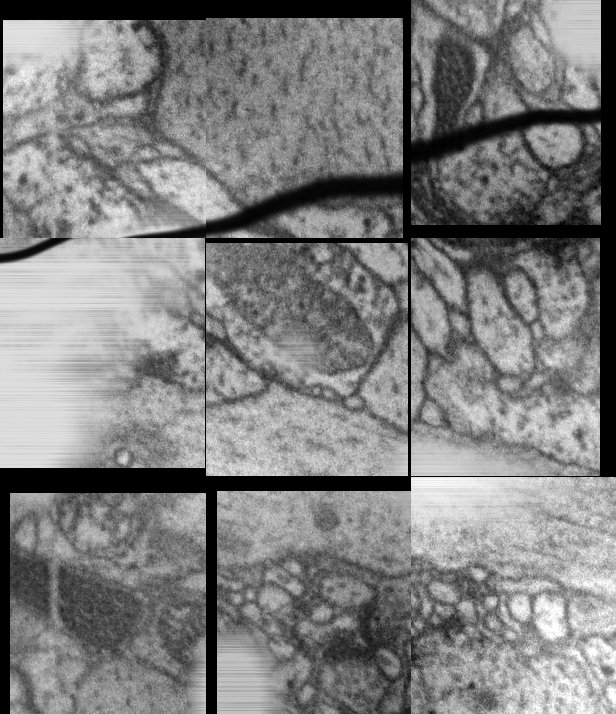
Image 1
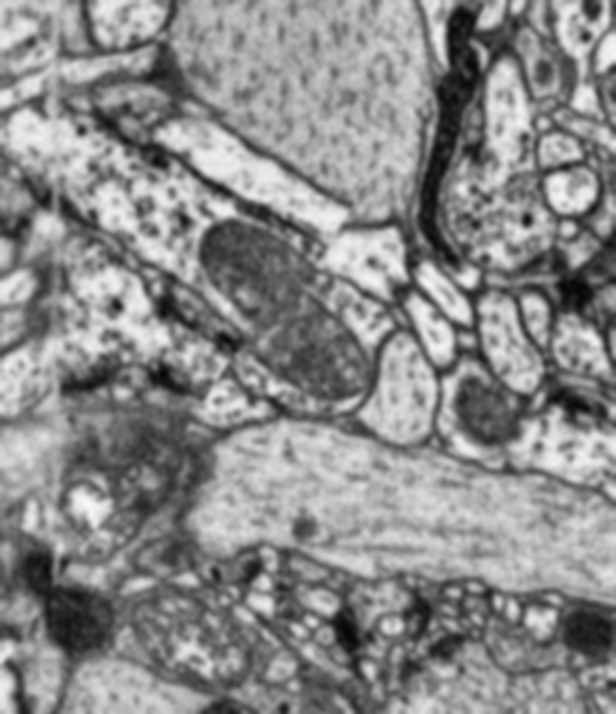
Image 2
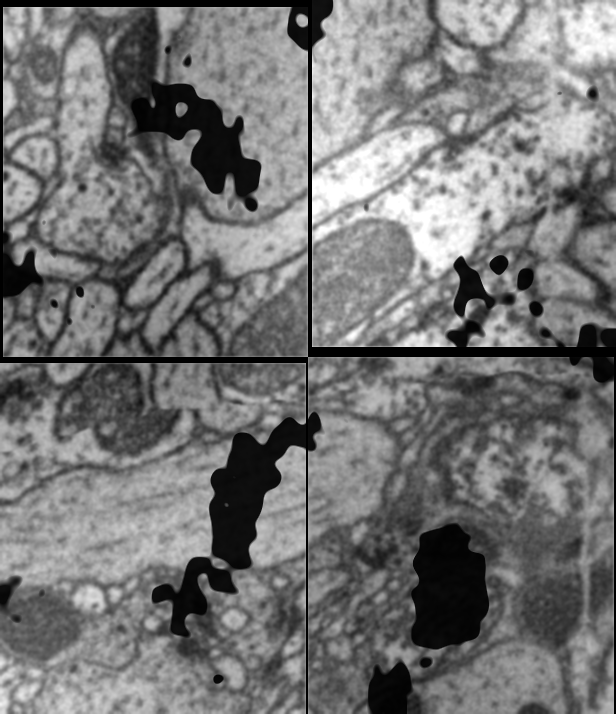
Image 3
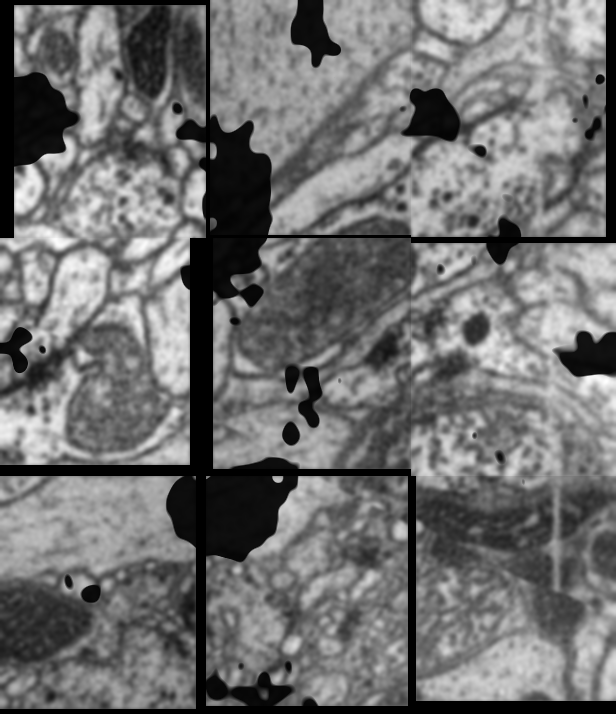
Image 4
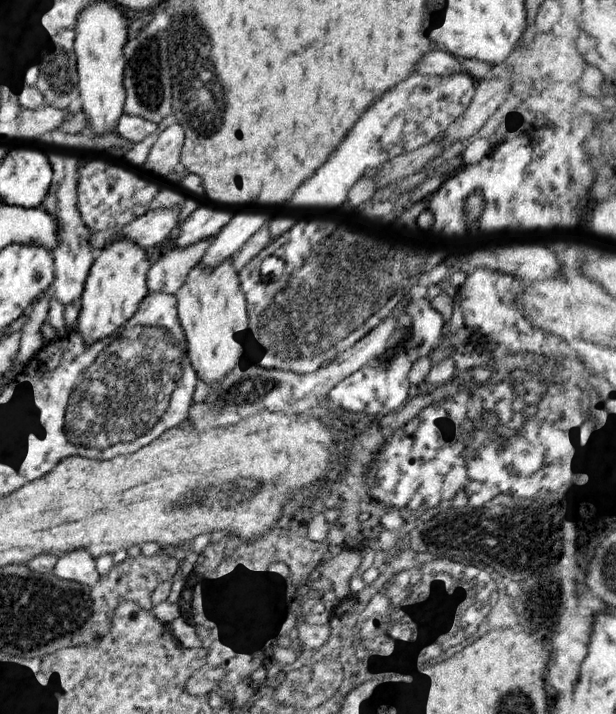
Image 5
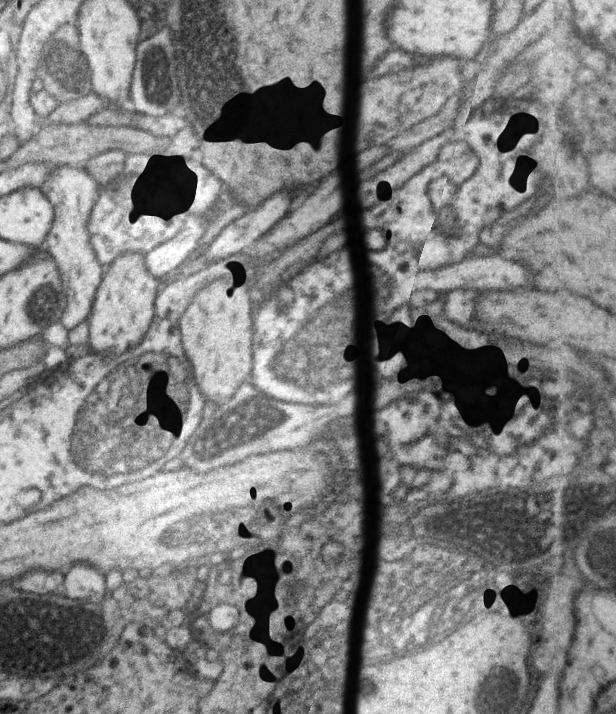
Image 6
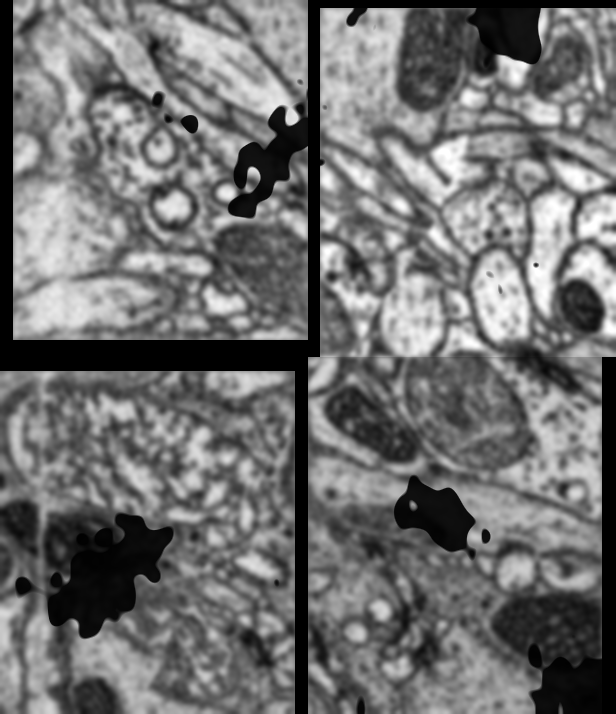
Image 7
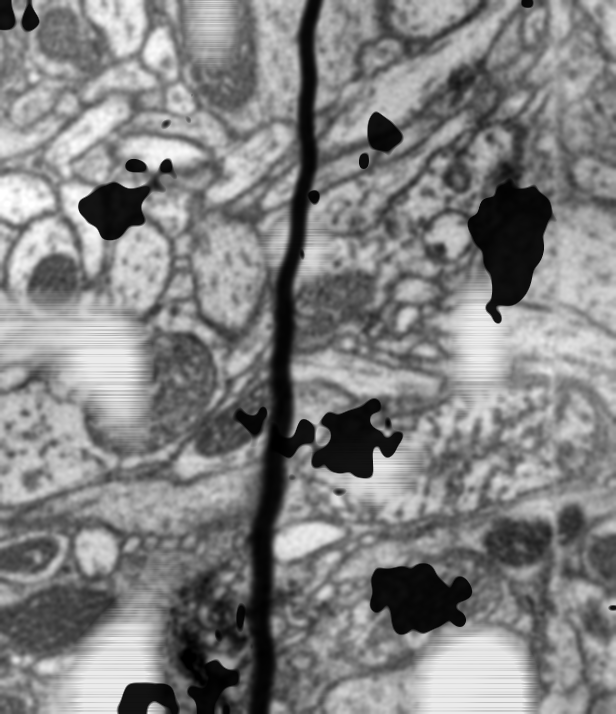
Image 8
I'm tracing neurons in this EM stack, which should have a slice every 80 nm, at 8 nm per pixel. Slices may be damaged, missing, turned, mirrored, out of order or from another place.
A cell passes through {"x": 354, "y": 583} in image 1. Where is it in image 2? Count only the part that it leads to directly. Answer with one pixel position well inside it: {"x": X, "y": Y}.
{"x": 323, "y": 603}

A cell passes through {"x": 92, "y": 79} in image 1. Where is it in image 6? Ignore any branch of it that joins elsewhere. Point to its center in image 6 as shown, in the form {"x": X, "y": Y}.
{"x": 450, "y": 17}

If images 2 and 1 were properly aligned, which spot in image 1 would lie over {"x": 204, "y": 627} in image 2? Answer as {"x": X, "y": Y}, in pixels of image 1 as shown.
{"x": 222, "y": 625}

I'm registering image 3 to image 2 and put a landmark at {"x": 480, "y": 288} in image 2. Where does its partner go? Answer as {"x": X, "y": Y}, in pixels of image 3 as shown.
{"x": 109, "y": 285}

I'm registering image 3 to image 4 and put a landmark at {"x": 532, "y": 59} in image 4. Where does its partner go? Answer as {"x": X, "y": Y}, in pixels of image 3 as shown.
{"x": 541, "y": 60}

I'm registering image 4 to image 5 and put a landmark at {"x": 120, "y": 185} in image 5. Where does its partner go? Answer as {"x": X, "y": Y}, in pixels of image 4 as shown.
{"x": 114, "y": 200}

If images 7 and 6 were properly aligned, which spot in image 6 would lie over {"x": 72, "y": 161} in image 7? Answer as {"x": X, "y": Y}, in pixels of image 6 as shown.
{"x": 550, "y": 175}

